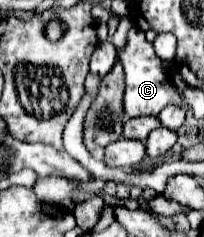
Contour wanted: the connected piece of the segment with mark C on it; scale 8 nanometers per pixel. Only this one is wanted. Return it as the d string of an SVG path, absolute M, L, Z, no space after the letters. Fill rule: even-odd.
M132 24L128 36L126 36L126 46L118 52L118 60L124 66L126 72L126 94L124 94L124 112L128 118L134 116L144 116L144 114L158 114L164 106L168 104L178 104L182 106L180 94L174 92L170 76L160 68L160 58L156 56L152 44L144 38L144 32Z

